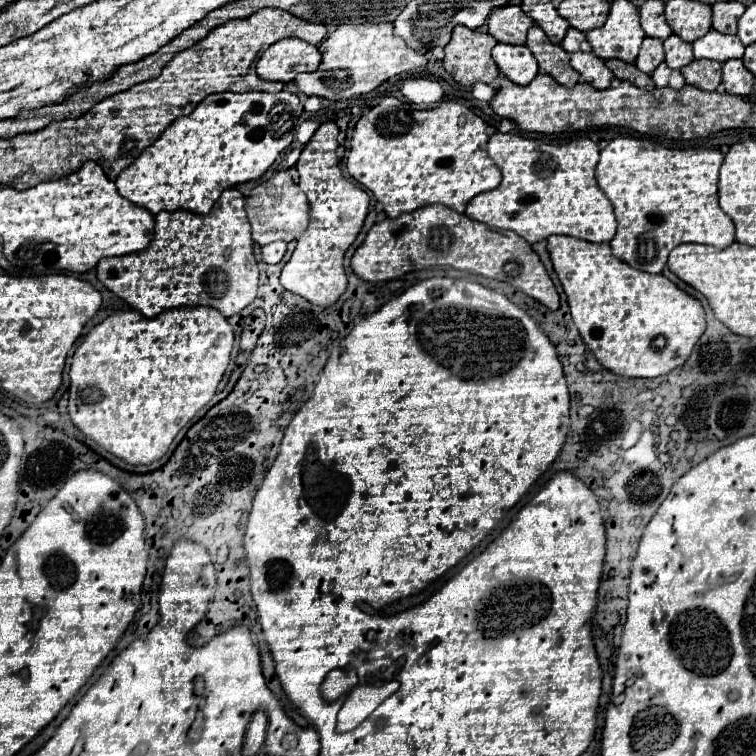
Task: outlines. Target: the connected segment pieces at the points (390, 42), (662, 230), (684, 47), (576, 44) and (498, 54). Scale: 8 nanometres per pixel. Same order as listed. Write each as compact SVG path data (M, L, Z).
M341 24L329 34L329 50L323 52L323 60L315 72L303 72L295 76L295 86L307 96L319 96L329 100L355 98L373 92L381 82L391 76L409 72L417 66L417 54L405 46L405 42L393 36L391 24Z
M629 136L611 140L601 150L595 176L599 188L611 200L615 218L619 222L617 234L609 242L613 254L637 270L659 274L667 264L669 252L683 242L727 248L735 240L735 224L717 202L717 176L721 164L723 154L717 148L663 148L651 144L643 146L639 138Z
M671 34L665 40L665 64L673 70L683 68L685 64L689 64L693 60L693 50L691 44L681 40L677 34Z
M569 28L561 46L567 50L567 52L577 52L577 50L583 50L583 52L589 52L591 50L591 44L587 42L585 34L579 32L577 28Z
M495 44L493 60L499 70L515 84L525 86L537 76L537 60L531 56L527 46L513 46L513 44Z

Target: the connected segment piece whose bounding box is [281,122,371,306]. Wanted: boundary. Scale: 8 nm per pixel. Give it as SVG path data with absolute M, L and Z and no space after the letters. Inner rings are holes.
M323 122L313 138L305 144L297 170L299 170L299 188L305 192L309 200L309 226L297 240L297 248L291 260L283 266L281 284L293 292L303 296L315 306L331 306L339 300L339 296L347 288L347 276L343 270L343 256L347 248L357 238L363 220L369 212L369 194L343 178L339 168L339 158L335 154L339 128L335 122Z

